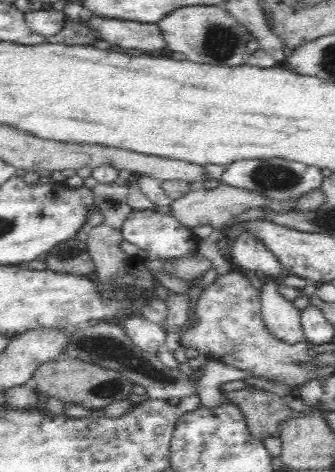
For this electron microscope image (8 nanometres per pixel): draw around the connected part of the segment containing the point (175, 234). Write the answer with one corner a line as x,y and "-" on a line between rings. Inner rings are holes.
152,209
133,210
122,226
121,235
123,240
138,246
140,250
144,250
149,260
157,258
162,262
166,262
166,260
184,258
186,254
198,251
198,237
192,233
191,229
182,226
171,215
159,213

